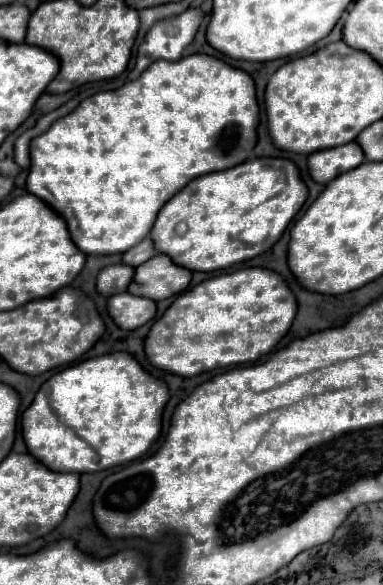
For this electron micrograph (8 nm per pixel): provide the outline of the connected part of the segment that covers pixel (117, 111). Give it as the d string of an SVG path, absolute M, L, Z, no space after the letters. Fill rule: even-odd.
M189 55L189 57L179 59L175 63L171 63L171 61L155 61L141 73L139 79L135 79L131 83L125 83L121 89L97 93L93 97L83 99L75 111L71 111L69 115L57 119L43 135L39 135L39 137L35 137L31 141L31 149L29 149L31 171L29 171L29 177L27 177L27 191L31 195L37 195L59 217L65 217L71 241L83 253L87 253L87 255L125 253L127 249L131 249L133 245L137 245L141 239L145 239L149 235L159 209L179 189L183 189L189 181L193 181L195 177L207 175L207 173L215 173L215 171L221 171L221 169L231 169L231 167L241 165L243 161L247 161L251 157L253 147L257 143L257 133L255 133L257 119L259 119L259 107L257 107L257 99L255 99L255 83L245 71L239 71L239 69L223 63L221 59L209 57L209 55Z

